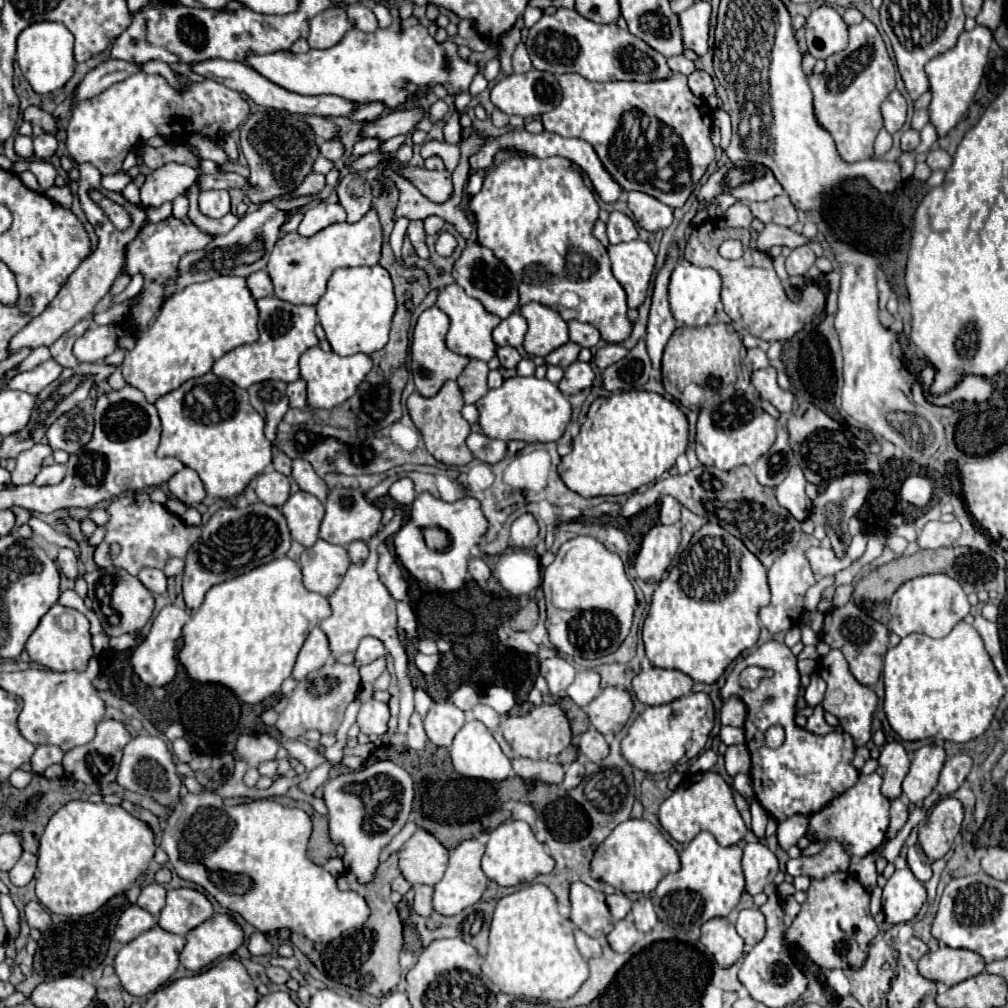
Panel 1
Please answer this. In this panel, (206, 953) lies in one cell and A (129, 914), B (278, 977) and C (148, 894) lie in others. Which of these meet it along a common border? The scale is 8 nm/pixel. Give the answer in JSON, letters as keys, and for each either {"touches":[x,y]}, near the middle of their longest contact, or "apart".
{"A":"apart","B":"apart","C":"apart"}

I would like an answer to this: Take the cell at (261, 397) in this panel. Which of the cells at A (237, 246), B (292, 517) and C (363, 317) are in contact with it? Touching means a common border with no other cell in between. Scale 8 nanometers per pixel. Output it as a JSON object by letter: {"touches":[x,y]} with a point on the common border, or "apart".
{"A":"apart","B":"apart","C":"apart"}

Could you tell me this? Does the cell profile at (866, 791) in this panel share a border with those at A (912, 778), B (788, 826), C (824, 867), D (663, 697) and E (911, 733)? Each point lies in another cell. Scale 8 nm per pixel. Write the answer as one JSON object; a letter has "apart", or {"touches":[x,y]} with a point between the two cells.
{"A":"apart","B":{"touches":[807,825]},"C":{"touches":[842,846]},"D":"apart","E":"apart"}

